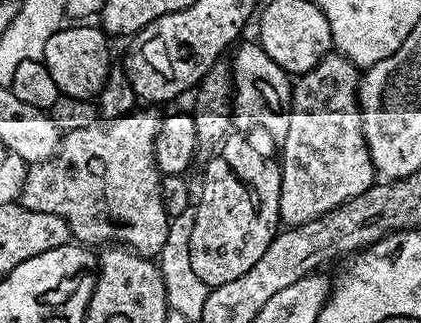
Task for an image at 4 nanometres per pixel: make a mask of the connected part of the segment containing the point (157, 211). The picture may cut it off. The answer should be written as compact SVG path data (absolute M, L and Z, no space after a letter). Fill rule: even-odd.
M136 110L121 118L113 118L103 123L96 122L90 124L89 126L85 126L85 130L73 130L72 132L62 133L59 137L59 145L55 147L54 154L47 160L38 161L37 164L37 168L39 168L39 201L37 201L39 211L45 214L57 214L57 218L65 218L72 237L80 245L107 244L103 246L122 246L124 249L137 253L138 256L148 258L158 257L158 252L166 246L167 239L171 236L172 224L172 221L165 214L165 206L161 206L160 174L153 158L153 138L157 136L159 122L160 117L158 115L154 116L151 112Z

